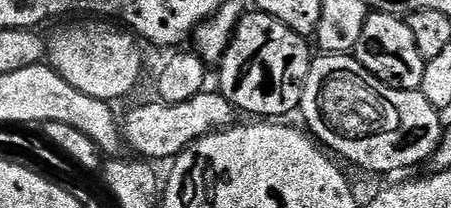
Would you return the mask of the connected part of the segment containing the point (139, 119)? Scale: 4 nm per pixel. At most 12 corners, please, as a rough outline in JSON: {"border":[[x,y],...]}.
{"border":[[221,92],[134,106],[125,143],[159,164],[229,130],[240,111]]}

